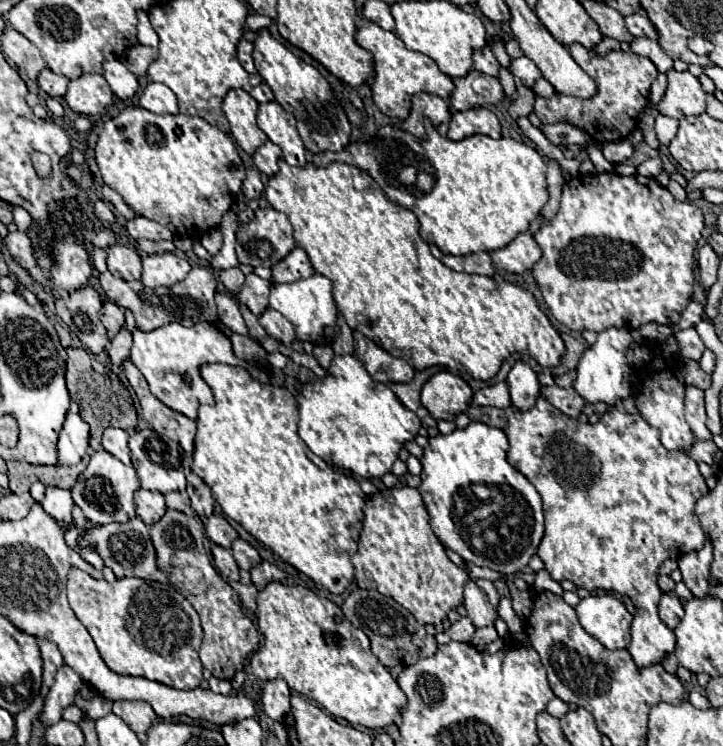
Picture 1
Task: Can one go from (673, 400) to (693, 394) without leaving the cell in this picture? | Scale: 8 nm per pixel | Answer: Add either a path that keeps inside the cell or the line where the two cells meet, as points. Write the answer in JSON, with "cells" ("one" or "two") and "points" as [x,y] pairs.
{"cells":"two","points":[[686,386],[684,394],[685,419],[687,420],[687,423],[689,424],[691,431],[693,431],[693,433],[695,434],[696,440]]}

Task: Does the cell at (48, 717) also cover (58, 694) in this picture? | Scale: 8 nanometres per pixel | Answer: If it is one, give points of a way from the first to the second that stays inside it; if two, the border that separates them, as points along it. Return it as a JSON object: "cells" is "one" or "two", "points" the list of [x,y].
{"cells":"one","points":[[53,705]]}

